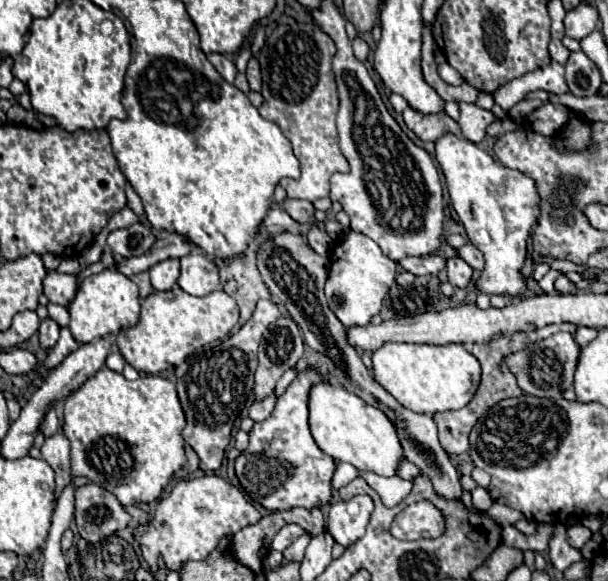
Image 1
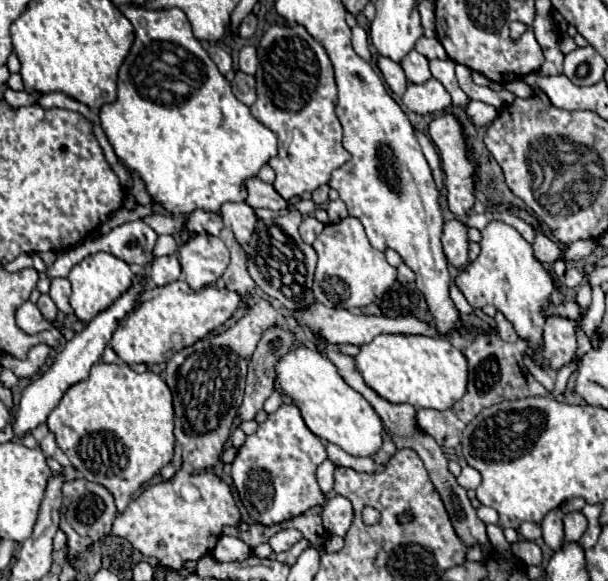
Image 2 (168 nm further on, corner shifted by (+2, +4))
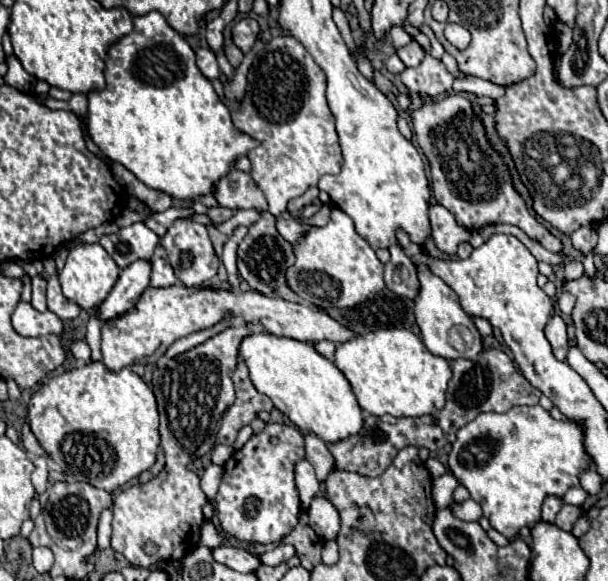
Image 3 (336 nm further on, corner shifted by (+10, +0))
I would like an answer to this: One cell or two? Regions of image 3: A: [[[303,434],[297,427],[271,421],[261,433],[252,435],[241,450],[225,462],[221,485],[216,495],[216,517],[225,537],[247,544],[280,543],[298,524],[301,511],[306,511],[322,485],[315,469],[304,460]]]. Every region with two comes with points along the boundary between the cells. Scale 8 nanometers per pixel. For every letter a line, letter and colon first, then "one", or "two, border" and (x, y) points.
A: two, border (303, 459), (300, 459), (293, 467), (294, 487), (302, 510)

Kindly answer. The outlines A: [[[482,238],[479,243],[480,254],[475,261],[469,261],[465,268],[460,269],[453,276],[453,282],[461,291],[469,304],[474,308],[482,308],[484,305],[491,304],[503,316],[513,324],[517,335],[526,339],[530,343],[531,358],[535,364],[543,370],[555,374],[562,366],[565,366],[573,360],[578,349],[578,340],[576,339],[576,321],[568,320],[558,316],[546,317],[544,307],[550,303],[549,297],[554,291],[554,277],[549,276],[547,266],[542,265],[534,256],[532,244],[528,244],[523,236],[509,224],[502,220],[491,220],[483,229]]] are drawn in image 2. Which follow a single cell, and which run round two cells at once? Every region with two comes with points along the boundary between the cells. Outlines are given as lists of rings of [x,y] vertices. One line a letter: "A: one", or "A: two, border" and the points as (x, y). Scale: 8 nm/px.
A: two, border (546, 317), (541, 328), (541, 347), (531, 351)

